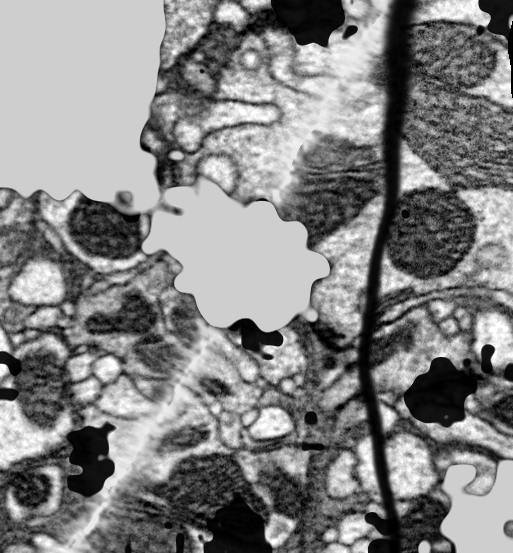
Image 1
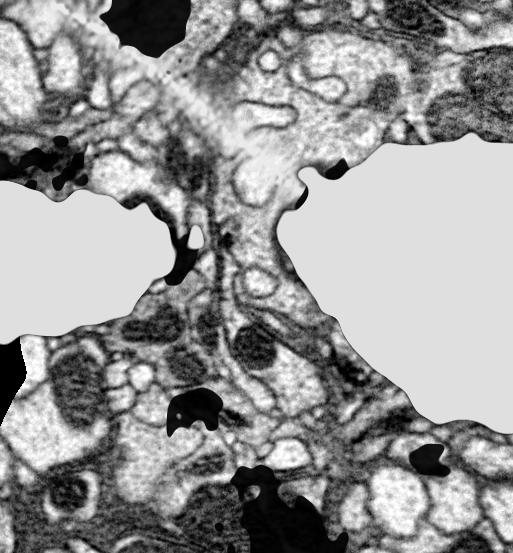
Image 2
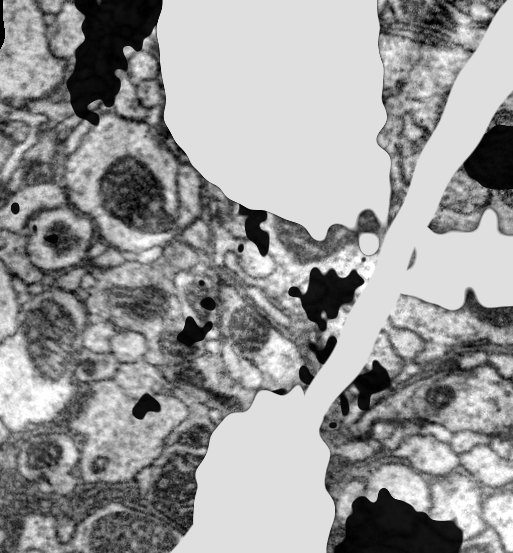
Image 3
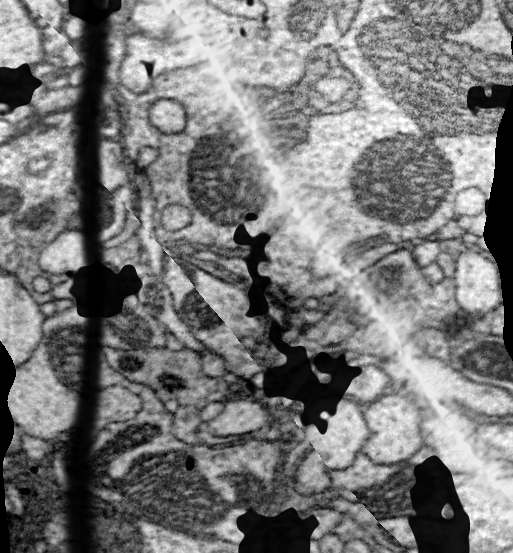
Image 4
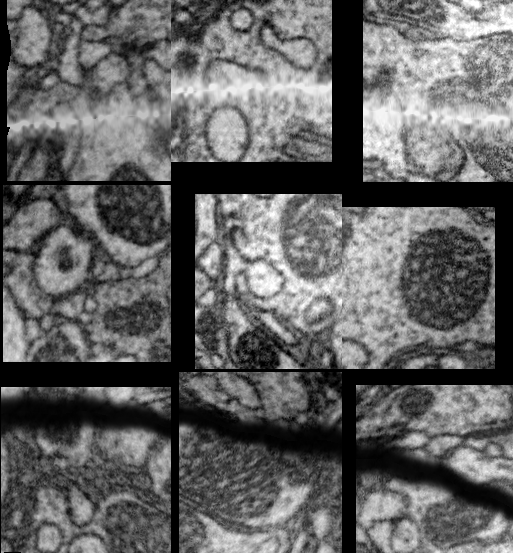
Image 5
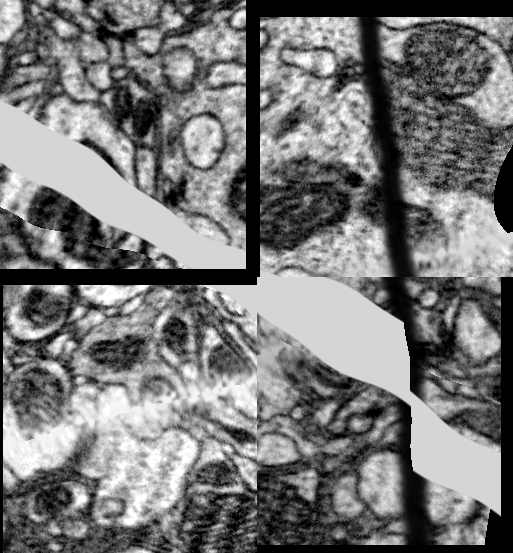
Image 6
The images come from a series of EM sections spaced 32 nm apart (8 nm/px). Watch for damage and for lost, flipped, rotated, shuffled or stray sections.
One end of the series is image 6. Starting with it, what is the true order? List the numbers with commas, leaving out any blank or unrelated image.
6, 3, 5, 2, 1, 4

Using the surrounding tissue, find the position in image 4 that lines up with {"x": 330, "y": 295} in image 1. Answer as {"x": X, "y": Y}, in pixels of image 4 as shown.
{"x": 277, "y": 257}

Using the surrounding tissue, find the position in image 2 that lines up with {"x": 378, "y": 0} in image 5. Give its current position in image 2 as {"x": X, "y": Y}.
{"x": 375, "y": 17}

